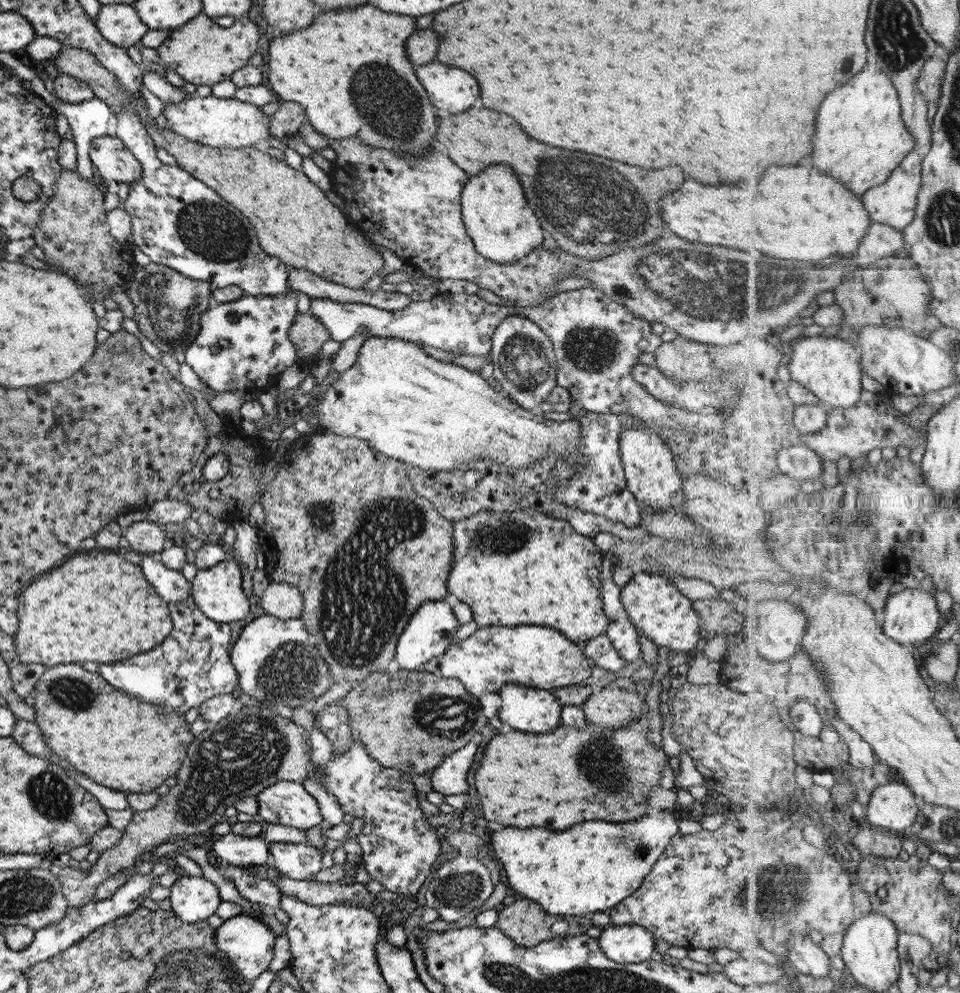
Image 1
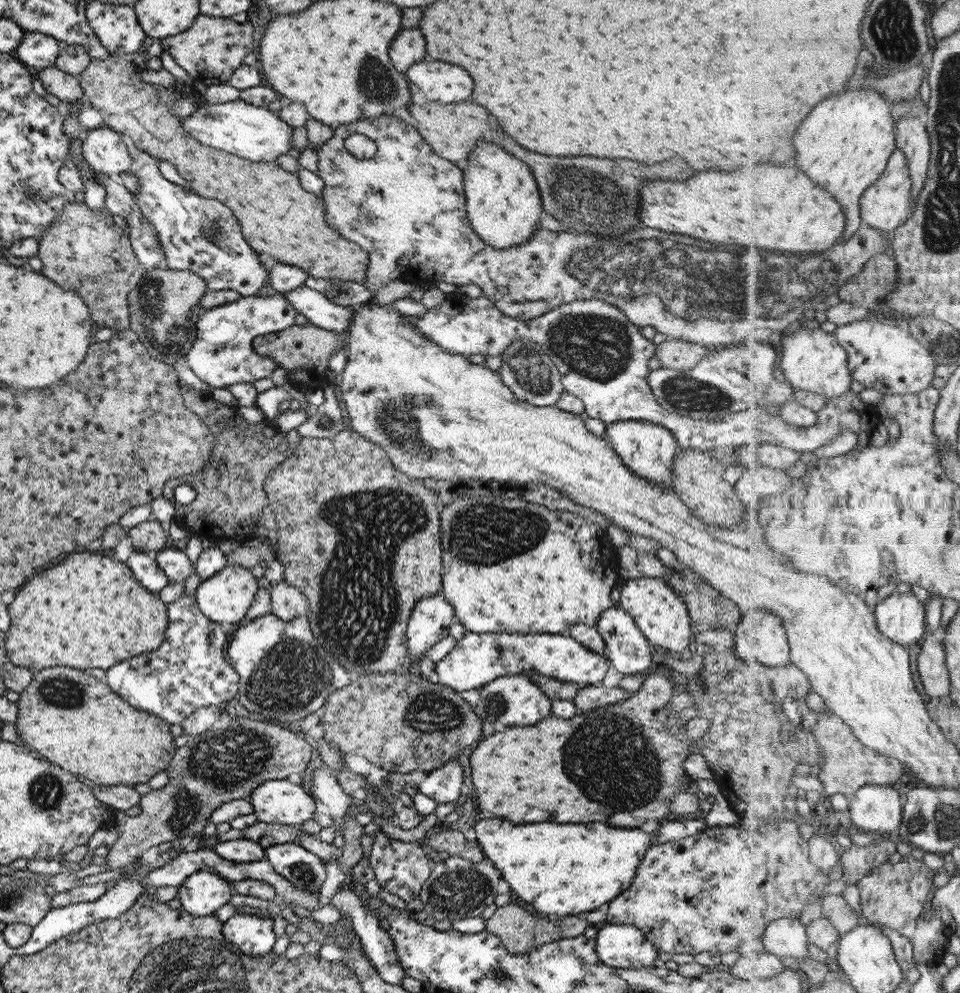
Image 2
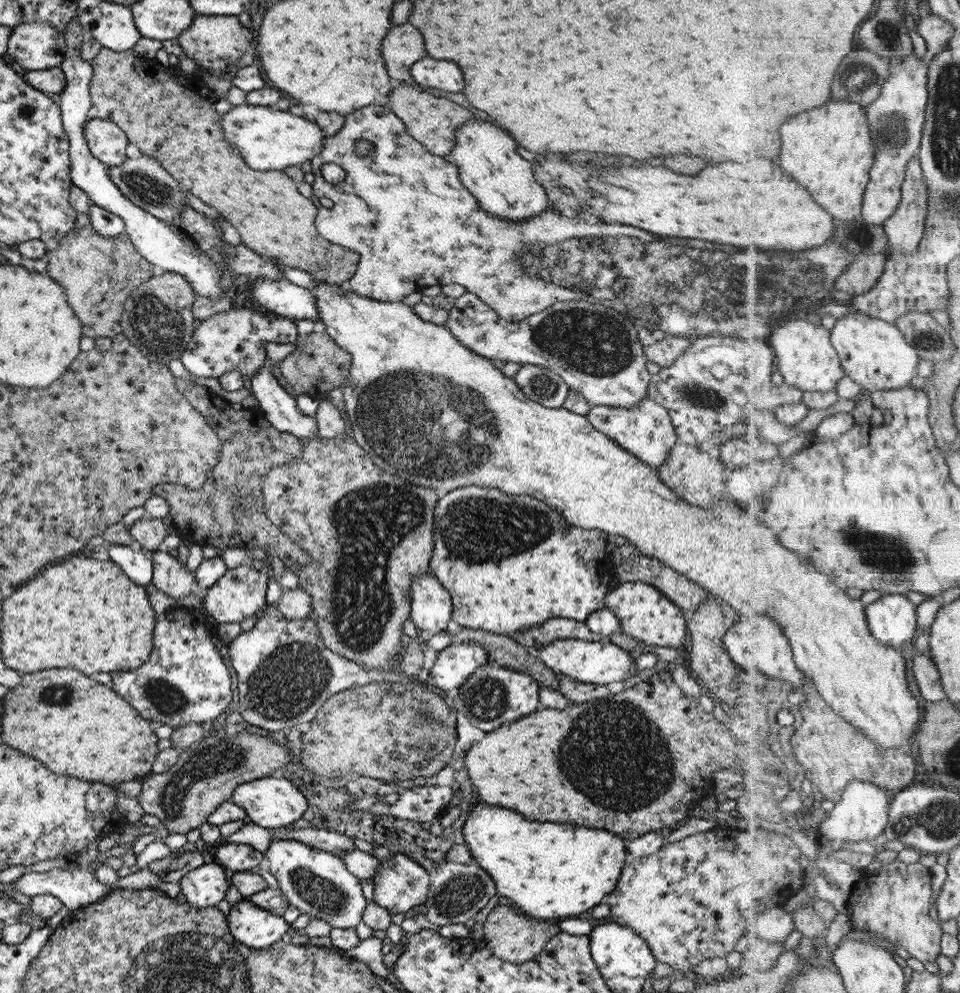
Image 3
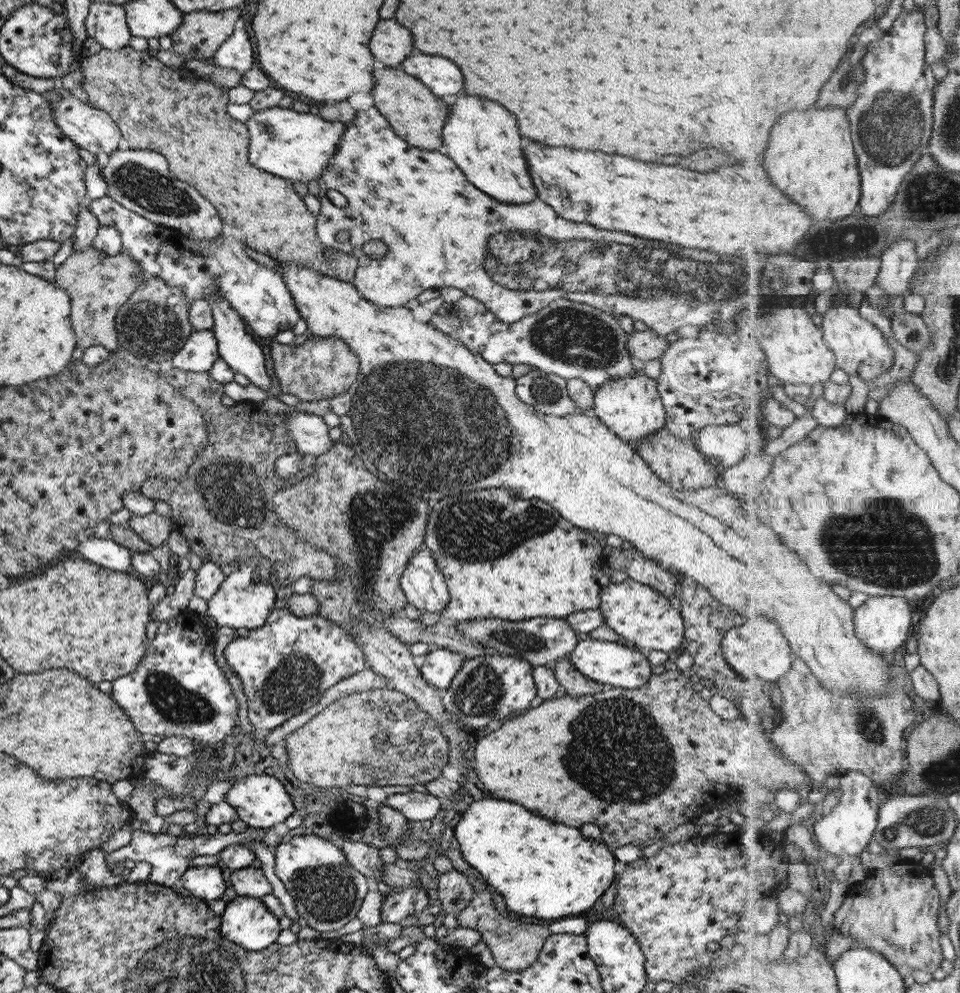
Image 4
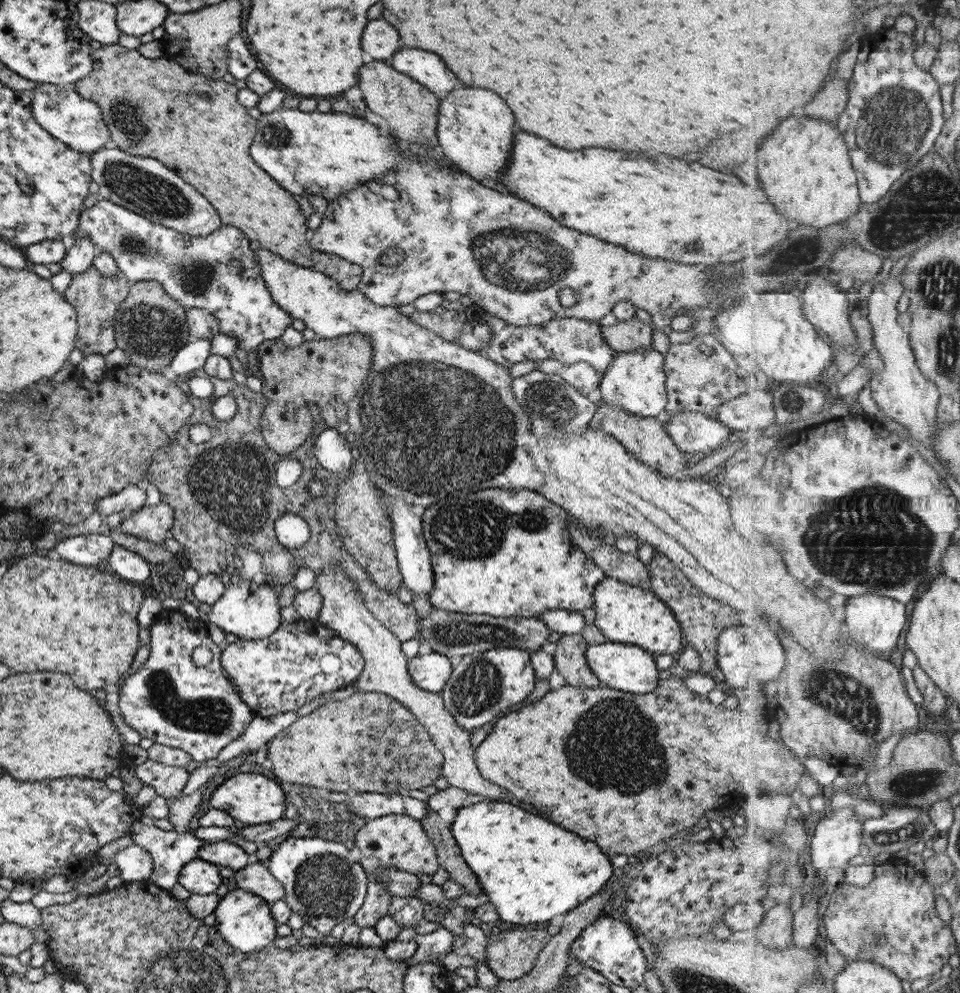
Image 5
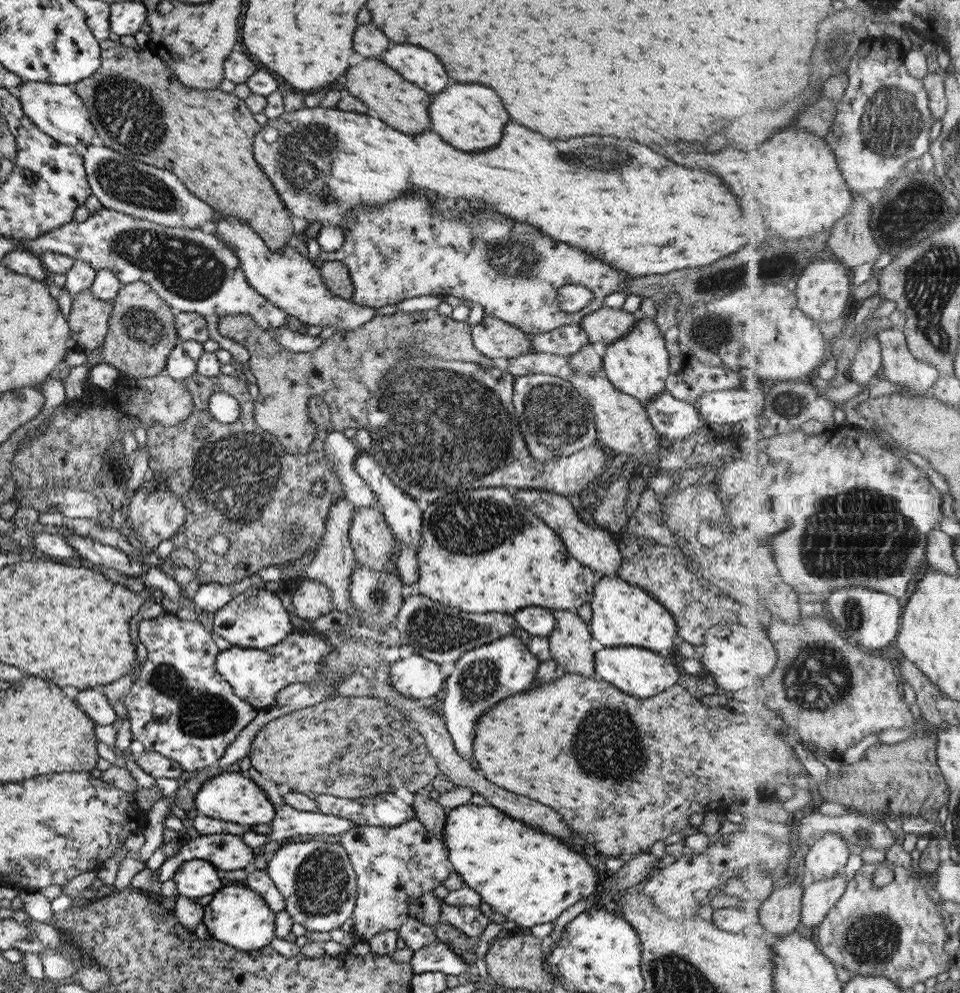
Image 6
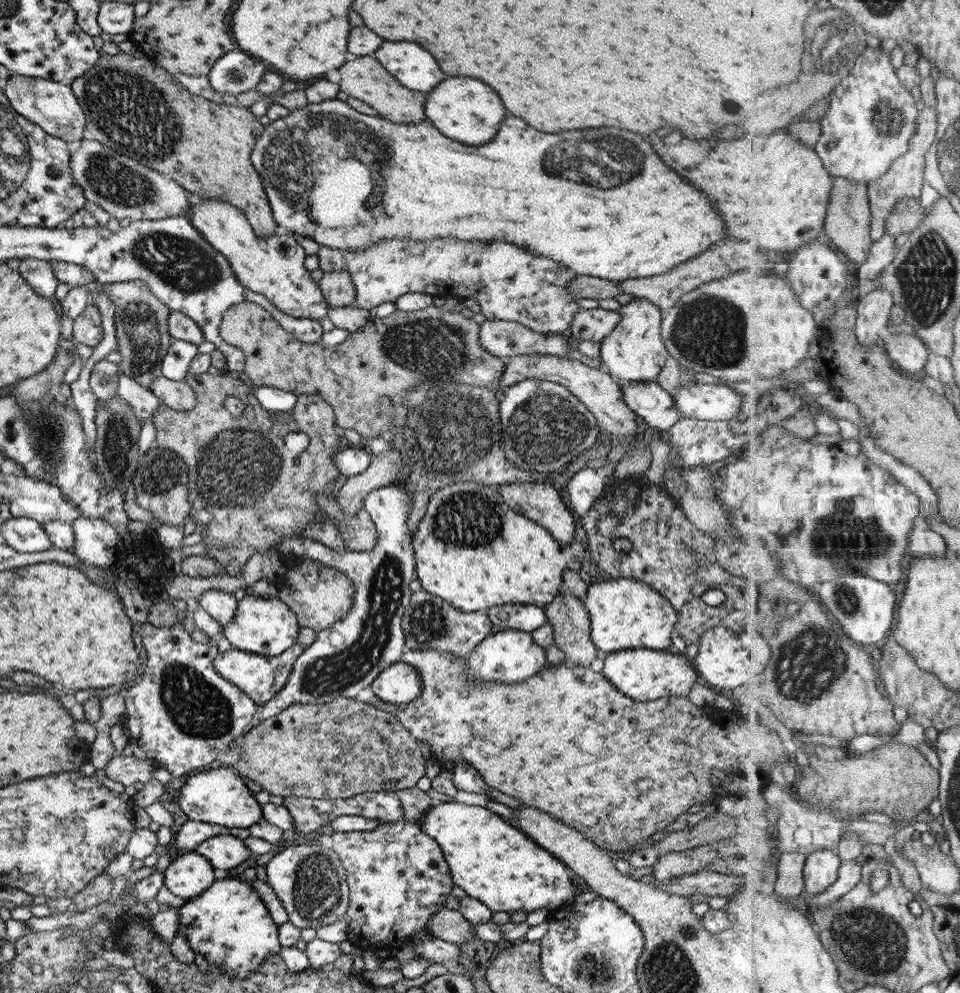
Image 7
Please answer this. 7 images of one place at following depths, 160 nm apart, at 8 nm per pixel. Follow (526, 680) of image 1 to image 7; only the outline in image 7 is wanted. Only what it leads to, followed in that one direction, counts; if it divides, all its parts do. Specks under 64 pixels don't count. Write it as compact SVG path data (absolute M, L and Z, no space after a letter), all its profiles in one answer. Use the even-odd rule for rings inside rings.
M633 648L606 653L601 673L619 692L639 702L655 700L662 696L685 697L691 686L700 680L694 667L685 656L674 651ZM400 660L387 665L370 684L371 692L387 704L410 703L420 693L416 670Z

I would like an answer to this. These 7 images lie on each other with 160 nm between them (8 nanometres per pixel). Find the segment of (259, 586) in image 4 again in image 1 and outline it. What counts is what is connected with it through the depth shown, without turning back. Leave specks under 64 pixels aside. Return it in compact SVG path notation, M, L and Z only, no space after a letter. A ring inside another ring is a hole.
M225 558L219 564L207 569L197 570L191 581L191 598L195 606L203 613L203 616L219 623L236 622L241 620L249 612L249 602L243 589L242 574L239 565L230 559Z

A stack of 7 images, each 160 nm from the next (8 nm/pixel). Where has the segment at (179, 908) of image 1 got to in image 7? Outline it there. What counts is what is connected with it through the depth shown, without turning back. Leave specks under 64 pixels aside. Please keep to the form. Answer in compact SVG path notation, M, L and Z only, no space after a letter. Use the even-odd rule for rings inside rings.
M186 851L175 857L162 875L162 885L171 894L183 899L197 896L215 881L209 861L195 851Z

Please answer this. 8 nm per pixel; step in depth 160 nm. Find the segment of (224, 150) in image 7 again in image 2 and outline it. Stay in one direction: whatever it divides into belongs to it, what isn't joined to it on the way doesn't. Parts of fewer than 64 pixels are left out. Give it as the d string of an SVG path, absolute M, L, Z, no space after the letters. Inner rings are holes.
M109 54L109 56L103 60L90 59L87 67L81 71L77 78L79 80L78 83L84 96L84 100L89 102L93 109L98 110L100 114L102 114L104 124L108 125L110 129L113 129L116 132L127 134L127 136L131 138L132 143L135 144L137 148L142 148L145 152L147 152L147 154L154 156L156 159L167 160L167 162L170 162L173 165L173 168L177 171L177 174L179 174L183 180L186 180L187 184L189 184L189 189L195 194L205 198L212 198L213 200L218 200L221 204L225 204L225 206L227 206L227 208L235 214L235 218L237 218L237 222L239 222L238 225L241 226L241 237L243 237L245 242L247 242L247 245L249 245L255 252L267 252L267 254L272 256L273 260L277 262L296 266L297 268L304 270L306 272L306 276L324 278L335 281L336 283L340 280L350 280L351 282L362 284L368 261L367 251L363 250L358 244L345 240L342 236L339 236L337 232L331 230L327 224L325 224L325 218L323 218L323 204L321 204L321 200L319 200L319 197L313 196L313 194L309 194L309 192L305 192L304 189L301 189L299 181L297 180L297 174L281 169L274 163L274 161L251 162L250 160L239 158L238 156L229 154L223 150L217 150L216 148L211 148L210 146L201 144L183 128L182 117L174 115L170 111L169 105L171 105L171 101L175 99L175 96L180 96L176 90L173 89L173 92L167 92L167 90L163 90L158 85L141 81L141 77L139 77L140 71L139 67L131 62L130 56L126 57L122 54Z

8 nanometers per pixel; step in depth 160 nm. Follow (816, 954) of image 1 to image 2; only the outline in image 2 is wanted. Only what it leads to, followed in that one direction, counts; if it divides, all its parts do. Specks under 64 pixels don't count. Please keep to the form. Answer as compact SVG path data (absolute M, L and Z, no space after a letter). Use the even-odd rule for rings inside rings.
M797 918L775 920L767 926L763 945L769 953L777 957L791 958L799 963L810 958L807 950L810 938L806 928Z

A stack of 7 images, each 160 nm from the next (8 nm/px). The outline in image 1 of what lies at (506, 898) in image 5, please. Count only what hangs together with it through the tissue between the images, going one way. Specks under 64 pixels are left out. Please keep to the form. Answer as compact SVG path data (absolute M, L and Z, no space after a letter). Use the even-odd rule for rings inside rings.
M666 809L659 812L648 811L635 820L625 822L601 822L589 820L583 824L575 824L563 832L549 832L541 828L501 828L495 830L489 838L493 857L498 860L498 866L504 881L509 888L525 898L537 902L545 912L555 918L575 916L587 912L601 912L605 908L615 906L620 900L639 888L643 877L651 870L652 864L660 858L661 852L669 844L671 837L679 832L677 821Z

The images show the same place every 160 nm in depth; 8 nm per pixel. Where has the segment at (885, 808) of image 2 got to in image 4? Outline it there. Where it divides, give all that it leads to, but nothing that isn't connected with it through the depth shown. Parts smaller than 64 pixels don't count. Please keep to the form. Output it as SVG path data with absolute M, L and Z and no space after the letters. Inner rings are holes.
M849 771L839 778L842 789L842 797L838 804L833 807L817 822L813 823L817 842L823 848L826 858L834 857L841 859L854 854L861 854L867 844L873 838L877 828L877 814L879 814L879 786L861 771Z

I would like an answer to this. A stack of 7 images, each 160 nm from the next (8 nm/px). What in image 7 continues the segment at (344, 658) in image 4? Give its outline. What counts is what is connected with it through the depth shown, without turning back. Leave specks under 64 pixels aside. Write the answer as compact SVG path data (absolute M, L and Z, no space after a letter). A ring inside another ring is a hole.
M295 643L291 648L284 650L277 656L263 656L230 648L224 652L217 653L212 660L212 665L215 672L219 673L219 676L234 684L256 705L263 705L270 698L273 698L277 691L281 690L281 687L290 675L292 664L302 652L303 648L298 643Z

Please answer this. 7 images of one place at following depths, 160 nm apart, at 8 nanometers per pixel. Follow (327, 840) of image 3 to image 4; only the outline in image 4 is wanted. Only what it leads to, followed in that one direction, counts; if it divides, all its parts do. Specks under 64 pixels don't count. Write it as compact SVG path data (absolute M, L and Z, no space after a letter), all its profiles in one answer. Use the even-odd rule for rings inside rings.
M343 841L341 850L349 864L366 879L382 882L380 870L384 867L378 849L360 841Z

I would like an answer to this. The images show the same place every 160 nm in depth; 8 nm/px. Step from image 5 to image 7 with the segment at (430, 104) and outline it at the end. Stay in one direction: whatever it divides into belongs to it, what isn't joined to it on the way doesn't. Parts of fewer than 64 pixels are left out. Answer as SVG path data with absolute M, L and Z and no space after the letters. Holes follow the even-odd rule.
M359 56L351 62L345 62L337 68L339 72L339 88L347 97L361 100L364 104L376 110L377 116L383 117L386 121L401 123L418 123L423 120L423 102L425 96L421 92L413 92L409 88L403 88L397 84L397 80L387 74L373 58Z

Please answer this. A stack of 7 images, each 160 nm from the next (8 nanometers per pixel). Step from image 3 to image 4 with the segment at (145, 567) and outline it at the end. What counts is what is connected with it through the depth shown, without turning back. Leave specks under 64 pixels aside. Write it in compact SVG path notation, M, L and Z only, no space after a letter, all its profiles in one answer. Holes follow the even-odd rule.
M82 537L79 538L74 551L83 560L103 568L121 573L131 571L129 557L132 551L111 539Z

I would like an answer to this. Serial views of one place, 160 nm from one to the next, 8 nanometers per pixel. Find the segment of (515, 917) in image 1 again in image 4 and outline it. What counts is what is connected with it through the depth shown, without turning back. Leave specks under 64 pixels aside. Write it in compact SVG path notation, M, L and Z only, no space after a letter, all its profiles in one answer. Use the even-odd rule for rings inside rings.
M465 874L470 879L474 897L465 908L461 909L456 917L457 925L463 928L472 928L481 933L482 940L491 954L494 964L505 971L523 971L537 959L545 940L550 936L549 930L539 924L539 920L515 920L515 916L500 916L491 902L490 893L481 888L473 876Z

